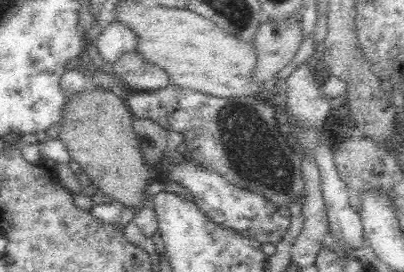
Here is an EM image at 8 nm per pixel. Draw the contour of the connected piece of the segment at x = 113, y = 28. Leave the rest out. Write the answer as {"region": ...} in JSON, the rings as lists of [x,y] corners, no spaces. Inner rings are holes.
{"region":[[[112,20],[96,39],[98,50],[104,60],[113,63],[125,53],[137,47],[136,32],[122,22]]]}

